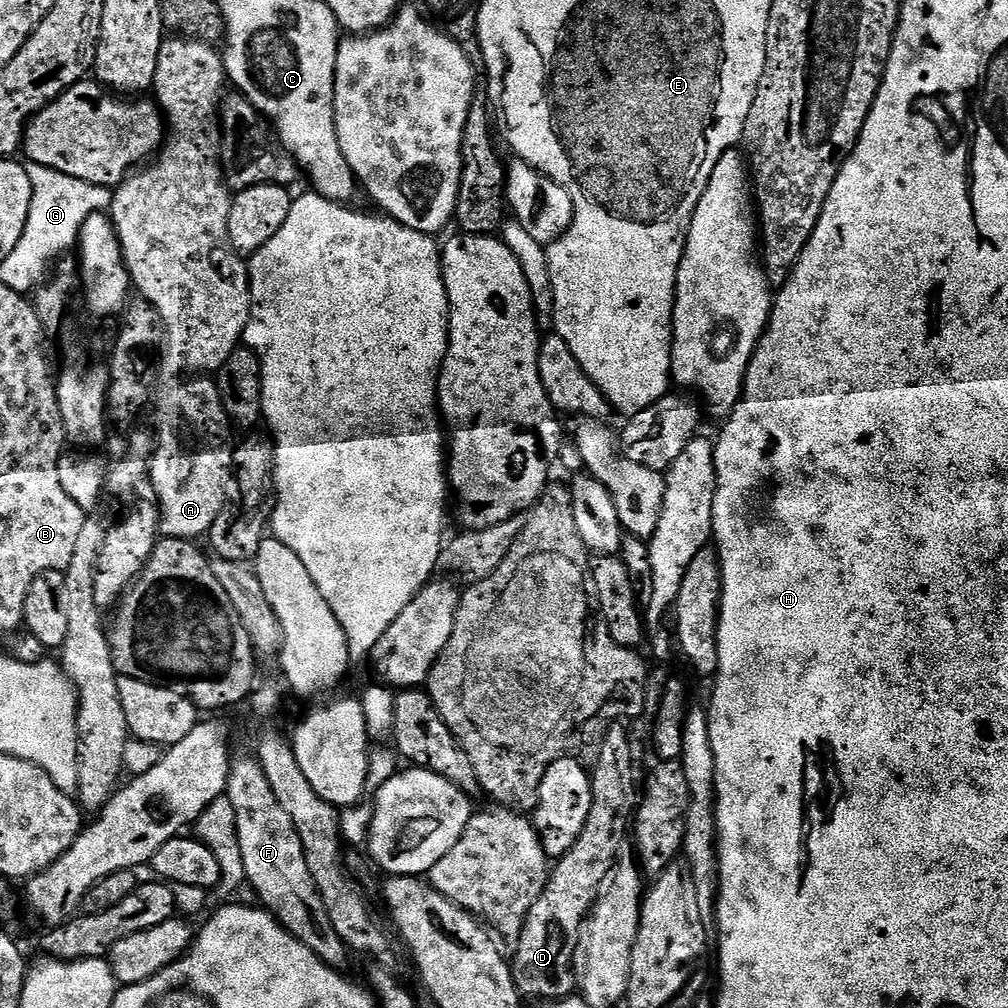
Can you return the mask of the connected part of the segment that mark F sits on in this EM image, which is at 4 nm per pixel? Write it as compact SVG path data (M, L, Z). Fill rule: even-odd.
M248 756L241 760L240 757L233 759L226 793L230 806L234 806L235 847L247 887L256 891L257 898L261 900L257 901L290 935L298 938L302 946L314 950L322 963L337 970L347 969L350 950L342 938L338 938L338 930L334 930L334 922L330 922L330 914L326 914L318 886L314 886L314 878L310 878L302 838L298 838L298 830L294 822L290 822L290 814L286 814L278 798L274 798L274 790L270 790L270 782L266 782L259 760Z

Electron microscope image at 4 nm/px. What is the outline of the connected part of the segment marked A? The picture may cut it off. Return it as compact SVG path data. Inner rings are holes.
M188 378L183 382L173 383L169 388L172 389L170 389L169 392L161 398L161 400L159 397L159 399L157 399L154 404L154 409L156 408L156 424L158 427L160 427L160 445L157 446L156 453L154 453L153 456L151 453L150 456L150 484L152 480L152 488L154 491L156 491L154 500L160 510L160 536L164 538L173 536L179 540L190 540L196 542L201 539L199 536L207 537L209 533L211 533L214 522L218 518L218 514L224 505L228 477L232 474L232 449L234 447L234 439L232 440L232 430L234 430L234 424L231 420L228 419L227 412L223 408L219 386L215 379Z

